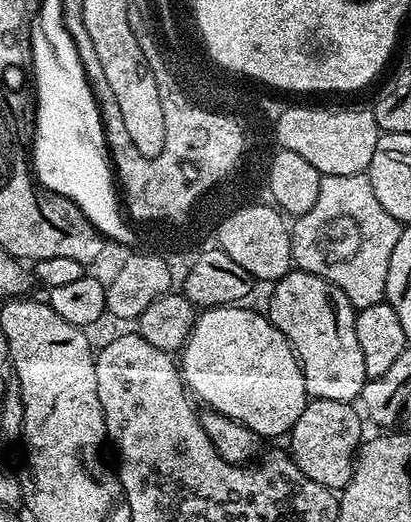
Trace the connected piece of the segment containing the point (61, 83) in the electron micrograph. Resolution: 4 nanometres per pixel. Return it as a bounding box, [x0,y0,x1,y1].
[31,29,120,241]

